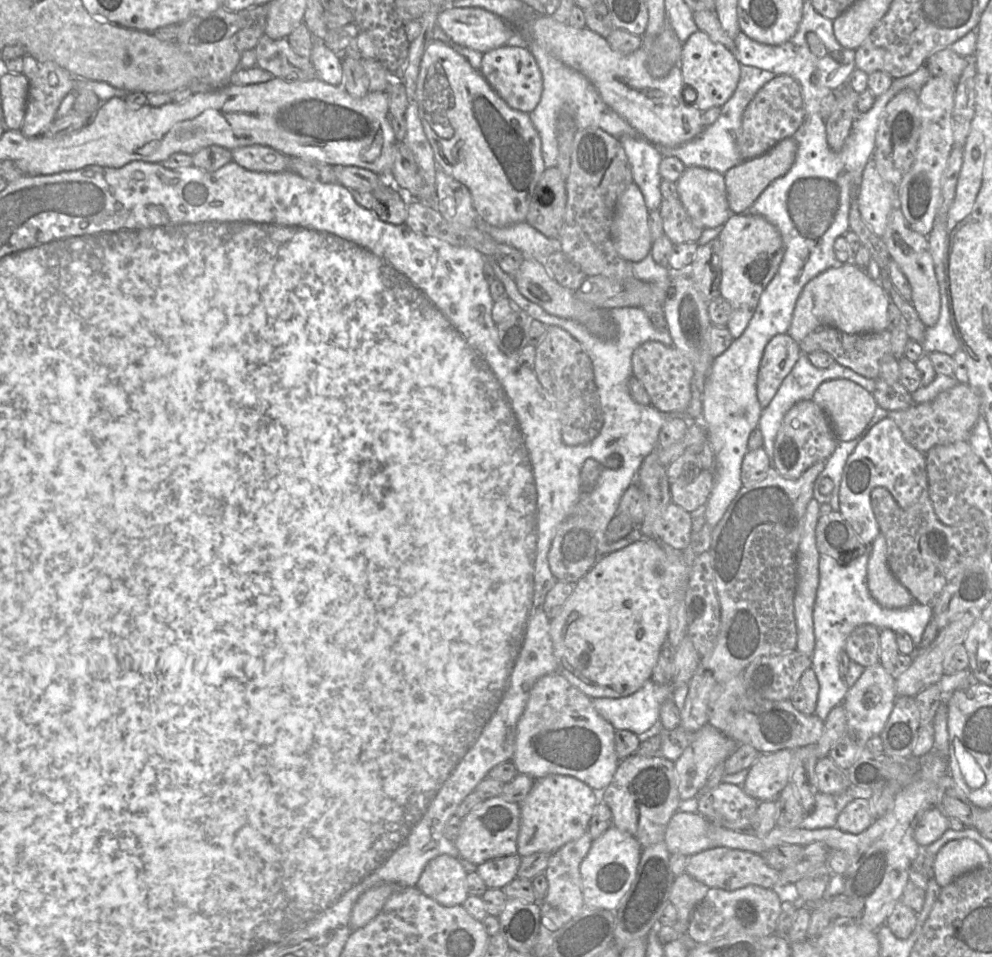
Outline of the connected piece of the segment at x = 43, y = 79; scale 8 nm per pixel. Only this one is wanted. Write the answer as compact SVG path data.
M39 62L34 78L29 80L25 117L19 130L26 137L44 135L56 119L56 112L70 92L74 92L74 79L67 69L55 62Z

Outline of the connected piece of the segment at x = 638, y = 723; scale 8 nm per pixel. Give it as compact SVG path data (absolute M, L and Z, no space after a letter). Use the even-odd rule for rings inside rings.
M649 679L629 696L592 698L592 702L597 712L616 730L630 730L641 736L658 727L661 705L672 698L673 691L673 682L661 685Z

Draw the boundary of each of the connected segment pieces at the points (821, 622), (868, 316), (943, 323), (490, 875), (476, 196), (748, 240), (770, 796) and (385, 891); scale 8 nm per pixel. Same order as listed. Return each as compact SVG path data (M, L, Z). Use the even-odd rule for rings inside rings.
M870 547L864 554L849 563L841 564L831 556L820 554L819 585L813 612L815 648L811 667L820 687L814 714L822 720L826 719L835 706L842 704L848 692L849 687L839 672L838 655L845 650L847 638L858 626L872 624L878 629L889 628L894 632L906 632L917 647L928 622L933 618L932 608L918 602L897 609L879 605L868 589L869 556Z
M846 262L825 270L803 287L787 333L800 344L808 334L822 326L831 326L848 334L881 332L888 326L889 305L889 299L881 284L854 263Z
M937 279L940 289L941 310L937 323L927 327L925 337L920 342L925 354L941 352L953 356L959 349L960 343L955 335L950 317L948 292L943 280Z
M517 853L505 857L490 859L477 866L476 872L488 888L504 888L518 877L521 856Z
M432 40L423 52L415 98L437 166L469 190L479 220L494 227L526 222L532 192L546 168L541 154L541 140L529 113L511 108L480 71L439 40Z
M749 213L731 214L722 226L718 239L721 243L721 282L720 295L729 302L731 314L726 325L733 339L739 338L748 326L759 302L759 298L778 271L785 248L778 229L760 215Z
M782 749L761 753L749 768L742 787L756 800L775 800L790 782L793 751Z
M385 883L364 892L356 901L351 912L350 927L352 931L371 922L398 888L401 887L397 884Z

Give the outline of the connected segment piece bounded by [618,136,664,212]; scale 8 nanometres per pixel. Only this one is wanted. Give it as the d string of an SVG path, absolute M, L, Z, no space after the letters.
M623 136L620 139L632 170L634 183L639 187L650 211L659 209L663 199L660 192L662 177L659 164L664 157L657 146L643 137Z

